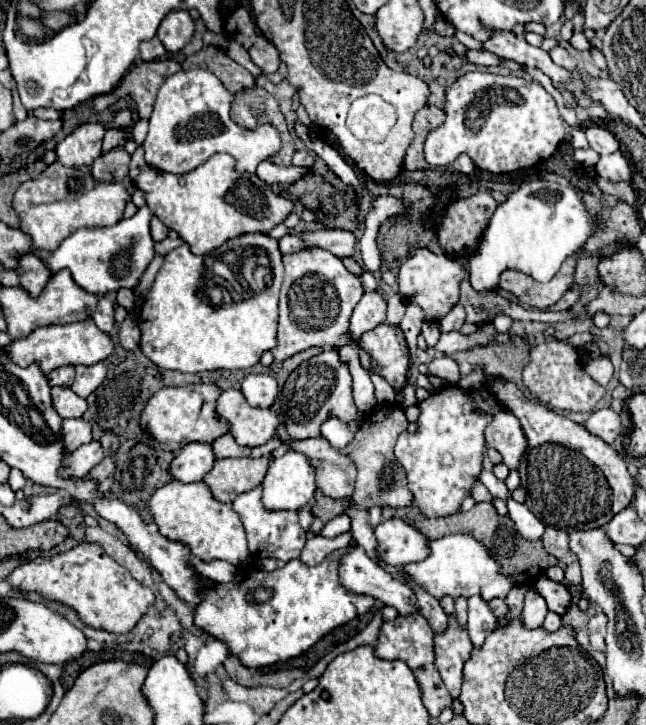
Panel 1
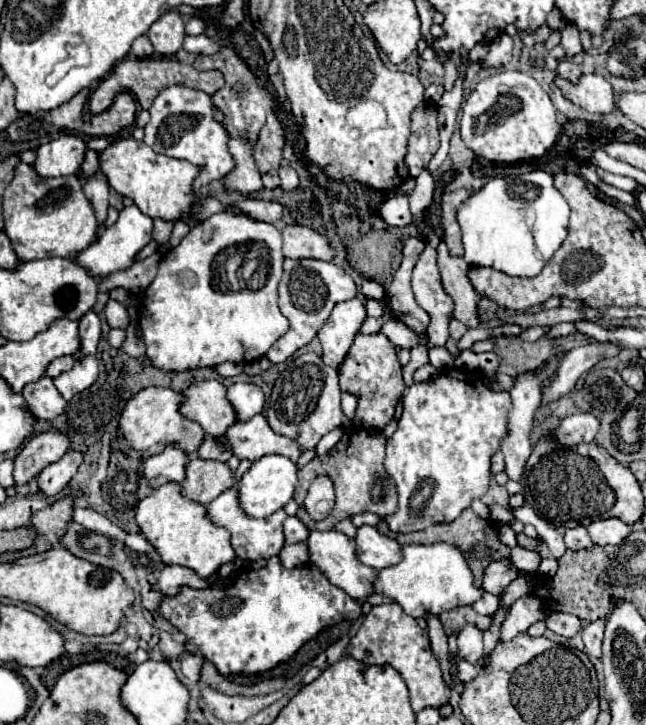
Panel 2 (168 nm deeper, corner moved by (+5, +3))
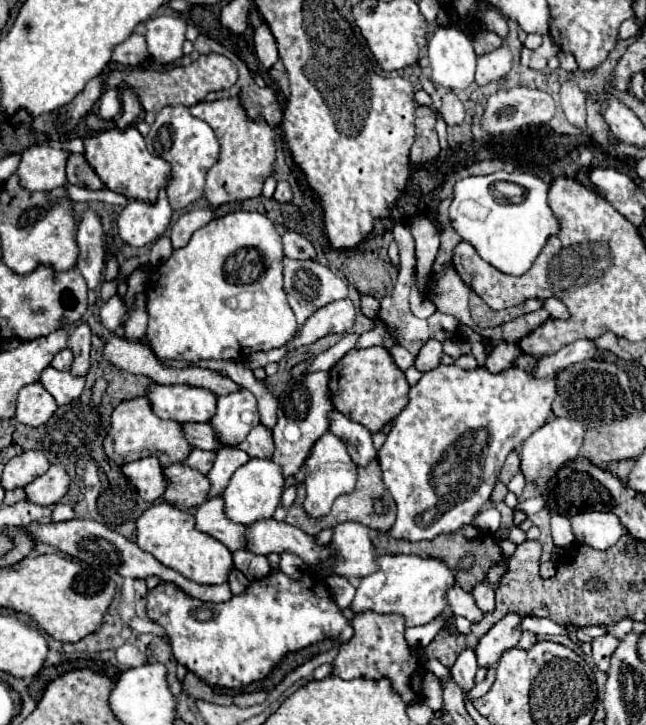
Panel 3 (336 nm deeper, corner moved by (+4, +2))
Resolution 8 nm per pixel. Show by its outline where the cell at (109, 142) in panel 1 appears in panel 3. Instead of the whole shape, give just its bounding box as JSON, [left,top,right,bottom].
[67,154,105,190]

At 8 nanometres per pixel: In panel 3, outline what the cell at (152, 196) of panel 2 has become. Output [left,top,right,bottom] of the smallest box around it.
[83,126,171,202]

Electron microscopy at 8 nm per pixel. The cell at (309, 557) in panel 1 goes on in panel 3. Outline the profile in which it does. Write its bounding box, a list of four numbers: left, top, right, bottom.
[233,550,271,580]

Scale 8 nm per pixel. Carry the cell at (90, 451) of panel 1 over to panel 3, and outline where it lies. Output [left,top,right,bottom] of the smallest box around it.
[25,466,69,506]

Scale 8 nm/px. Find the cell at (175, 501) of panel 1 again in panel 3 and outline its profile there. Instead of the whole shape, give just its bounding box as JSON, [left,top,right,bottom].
[137,502,233,586]

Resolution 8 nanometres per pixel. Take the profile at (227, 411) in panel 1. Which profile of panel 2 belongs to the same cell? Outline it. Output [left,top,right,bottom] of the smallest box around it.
[182,381,236,437]

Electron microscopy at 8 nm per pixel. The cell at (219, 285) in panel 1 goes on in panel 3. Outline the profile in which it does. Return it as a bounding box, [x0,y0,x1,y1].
[147,212,295,362]

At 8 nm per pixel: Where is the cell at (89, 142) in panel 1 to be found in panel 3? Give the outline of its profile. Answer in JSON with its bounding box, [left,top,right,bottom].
[17,146,69,192]

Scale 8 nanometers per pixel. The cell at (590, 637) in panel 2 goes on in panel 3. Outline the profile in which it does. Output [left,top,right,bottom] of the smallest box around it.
[591,634,619,672]

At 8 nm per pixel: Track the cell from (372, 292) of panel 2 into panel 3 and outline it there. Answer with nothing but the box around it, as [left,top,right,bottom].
[361,296,379,318]

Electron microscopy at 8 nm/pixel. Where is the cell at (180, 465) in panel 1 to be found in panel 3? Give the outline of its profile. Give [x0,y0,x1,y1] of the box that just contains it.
[119,456,167,502]

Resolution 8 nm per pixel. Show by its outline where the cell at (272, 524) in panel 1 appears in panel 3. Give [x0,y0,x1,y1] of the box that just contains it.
[195,498,245,552]

